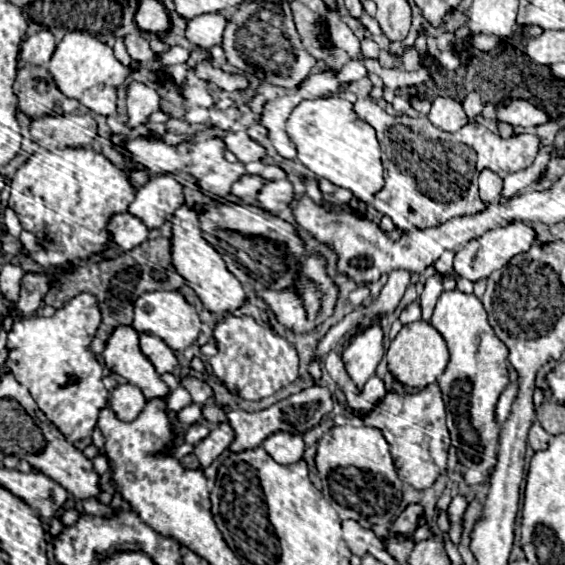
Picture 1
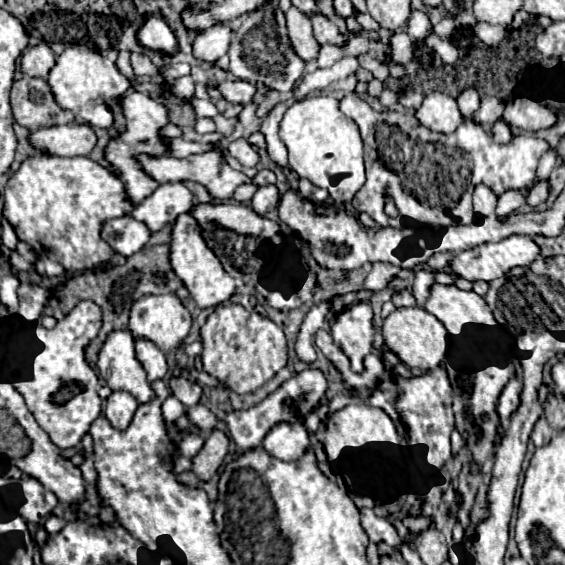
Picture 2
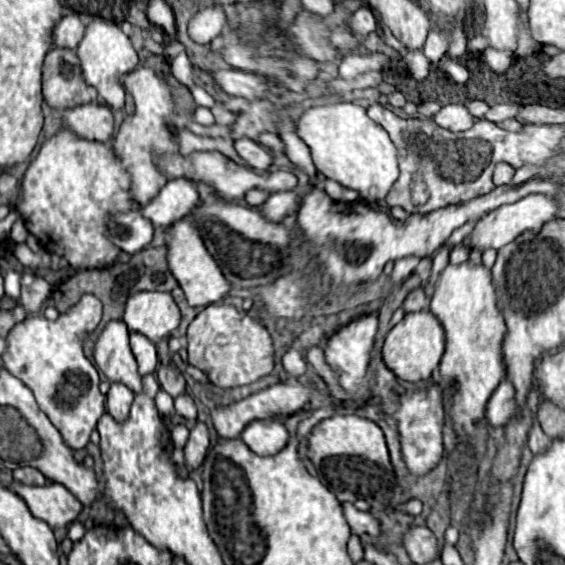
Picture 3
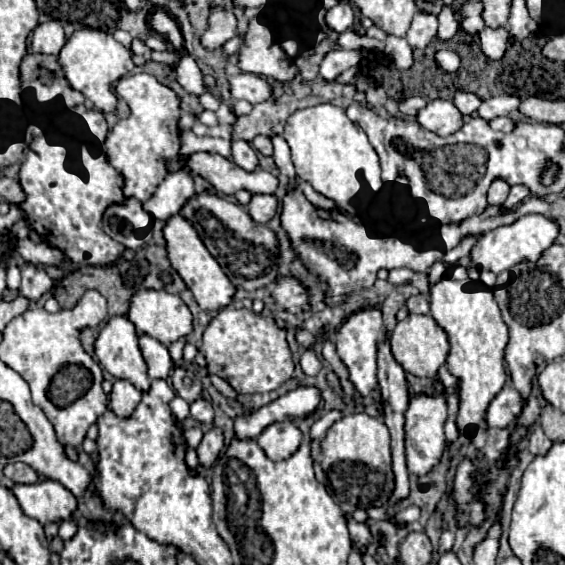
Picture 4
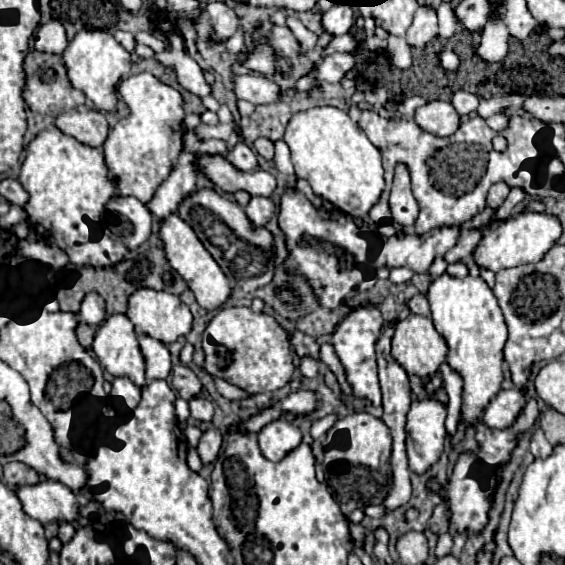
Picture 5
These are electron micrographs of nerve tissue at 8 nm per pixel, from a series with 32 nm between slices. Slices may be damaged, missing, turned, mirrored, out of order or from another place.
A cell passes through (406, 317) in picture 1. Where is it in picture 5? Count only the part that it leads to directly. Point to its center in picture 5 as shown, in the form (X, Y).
(419, 305)

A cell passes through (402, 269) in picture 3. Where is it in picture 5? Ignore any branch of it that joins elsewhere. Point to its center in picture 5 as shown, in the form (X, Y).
(399, 275)

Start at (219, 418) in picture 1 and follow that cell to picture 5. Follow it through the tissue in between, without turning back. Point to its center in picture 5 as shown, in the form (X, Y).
(201, 409)

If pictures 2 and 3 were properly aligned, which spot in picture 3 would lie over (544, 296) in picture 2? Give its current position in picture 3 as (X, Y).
(547, 266)

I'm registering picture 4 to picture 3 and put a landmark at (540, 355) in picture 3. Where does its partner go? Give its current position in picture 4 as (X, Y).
(544, 363)

